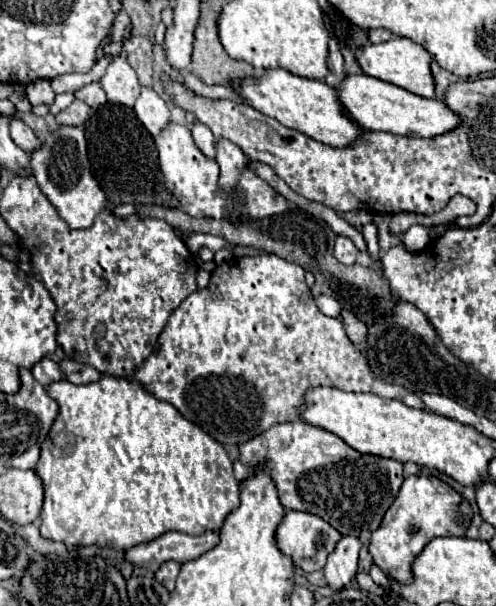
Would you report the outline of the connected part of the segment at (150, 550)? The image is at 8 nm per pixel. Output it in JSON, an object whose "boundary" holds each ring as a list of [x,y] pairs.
{"boundary":[[[170,531],[150,543],[142,543],[128,549],[126,561],[146,567],[150,571],[156,571],[164,561],[170,561],[170,559],[178,563],[198,559],[206,551],[214,549],[218,543],[220,543],[218,531],[206,531],[204,535],[198,535],[198,537]]]}

